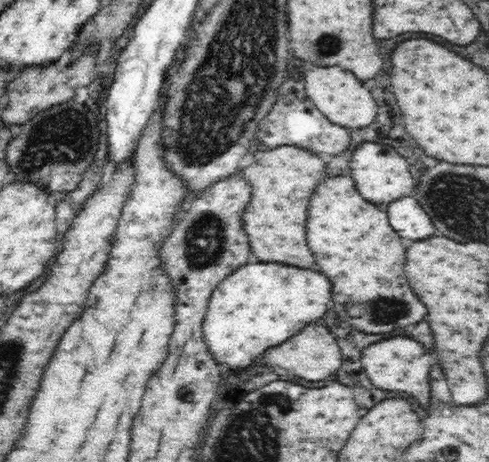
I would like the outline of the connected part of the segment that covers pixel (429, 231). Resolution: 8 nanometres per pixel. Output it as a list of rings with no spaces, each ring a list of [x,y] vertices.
[[[401,197],[399,201],[393,201],[387,207],[383,205],[381,209],[387,209],[391,227],[403,239],[421,241],[435,233],[435,227],[431,223],[429,215],[421,209],[421,205],[413,197]]]

